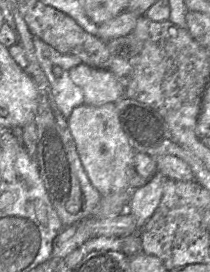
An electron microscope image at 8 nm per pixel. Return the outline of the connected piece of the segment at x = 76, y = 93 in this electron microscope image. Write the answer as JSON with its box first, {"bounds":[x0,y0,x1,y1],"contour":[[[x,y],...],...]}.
{"bounds":[33,36,84,119],"contour":[[[33,36],[33,45],[39,64],[51,86],[58,109],[68,119],[72,110],[84,104],[84,93],[70,78],[70,70],[82,63],[74,55],[61,54],[53,47]]]}

